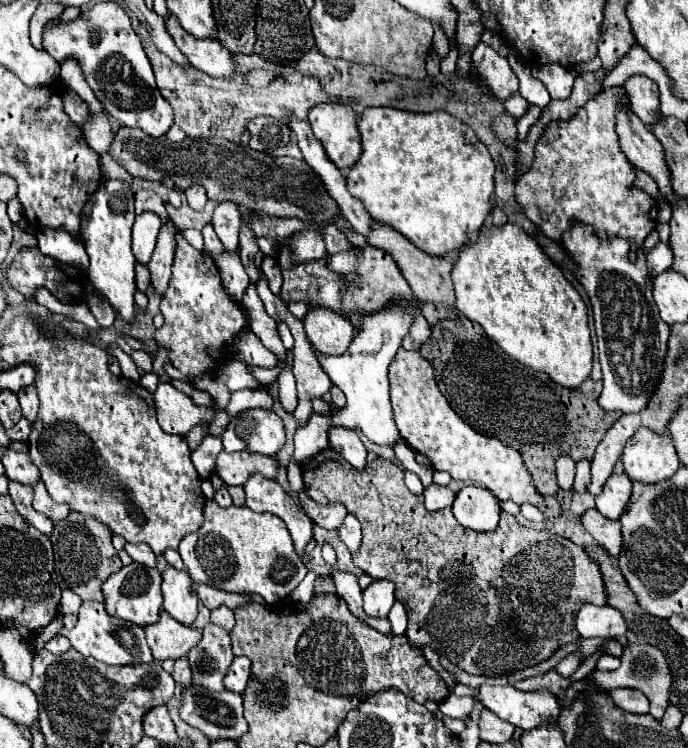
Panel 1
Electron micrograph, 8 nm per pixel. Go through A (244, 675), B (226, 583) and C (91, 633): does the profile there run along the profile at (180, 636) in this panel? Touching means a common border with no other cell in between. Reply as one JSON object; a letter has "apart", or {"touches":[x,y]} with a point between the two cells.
{"A":"apart","B":"apart","C":{"touches":[147,645]}}

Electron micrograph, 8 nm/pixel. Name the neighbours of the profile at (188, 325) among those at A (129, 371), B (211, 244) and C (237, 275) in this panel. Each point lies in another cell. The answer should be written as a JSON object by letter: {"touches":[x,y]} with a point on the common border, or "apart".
{"A":"apart","B":{"touches":[209,255]},"C":{"touches":[223,286]}}

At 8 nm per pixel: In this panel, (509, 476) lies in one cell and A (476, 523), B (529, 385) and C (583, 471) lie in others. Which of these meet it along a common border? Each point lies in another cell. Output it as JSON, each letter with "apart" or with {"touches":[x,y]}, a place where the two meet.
{"A":{"touches":[485,487]},"B":{"touches":[474,428]},"C":"apart"}

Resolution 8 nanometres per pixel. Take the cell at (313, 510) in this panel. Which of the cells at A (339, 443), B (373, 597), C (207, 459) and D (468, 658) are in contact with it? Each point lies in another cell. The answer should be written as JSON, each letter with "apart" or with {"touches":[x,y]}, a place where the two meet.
{"A":"apart","B":"apart","C":"apart","D":{"touches":[325,504]}}

